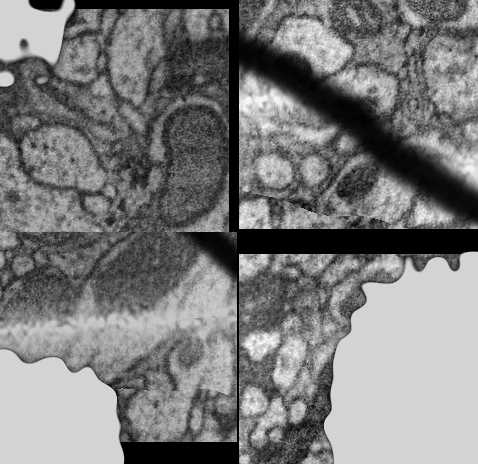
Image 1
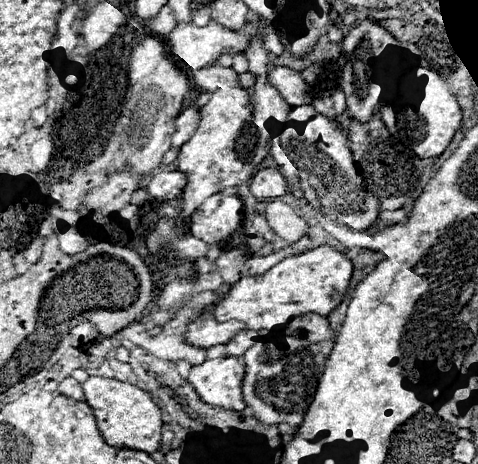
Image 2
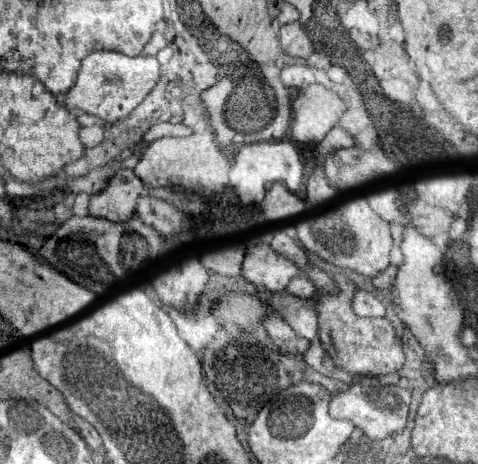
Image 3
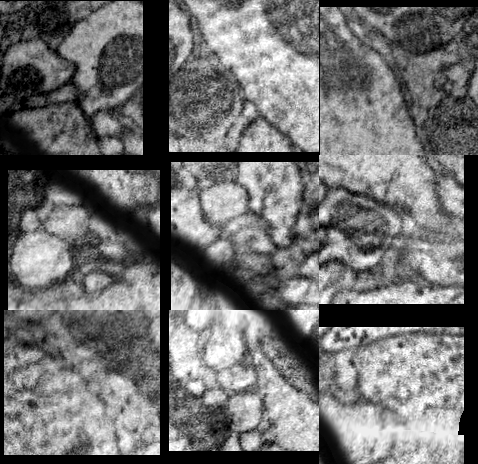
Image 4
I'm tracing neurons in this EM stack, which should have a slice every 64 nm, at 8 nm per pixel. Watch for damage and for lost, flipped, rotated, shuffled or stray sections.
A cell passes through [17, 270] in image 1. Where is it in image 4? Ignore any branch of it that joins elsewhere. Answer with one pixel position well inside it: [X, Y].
[461, 76]

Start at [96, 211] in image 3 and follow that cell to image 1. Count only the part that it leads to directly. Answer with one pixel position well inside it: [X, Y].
[75, 61]

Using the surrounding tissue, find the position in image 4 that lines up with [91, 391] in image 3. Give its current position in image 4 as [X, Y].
[350, 63]

